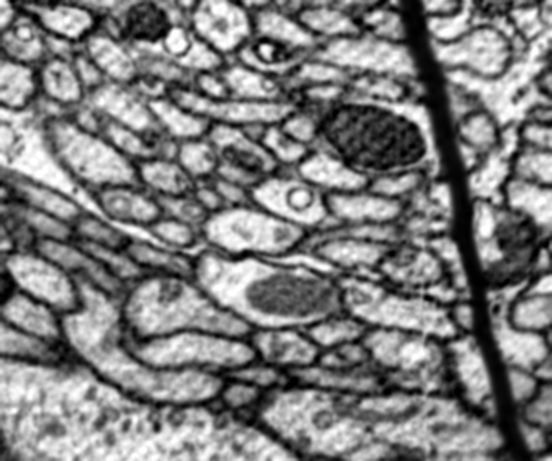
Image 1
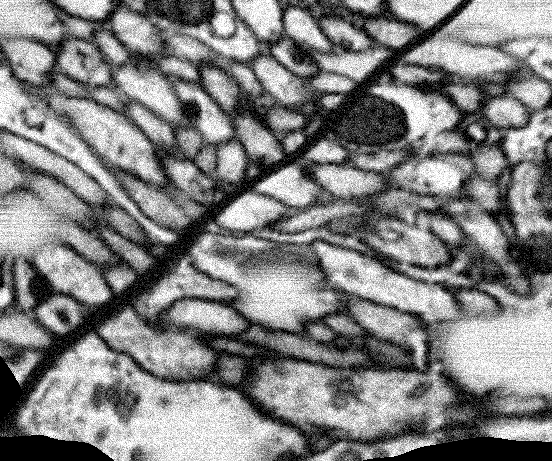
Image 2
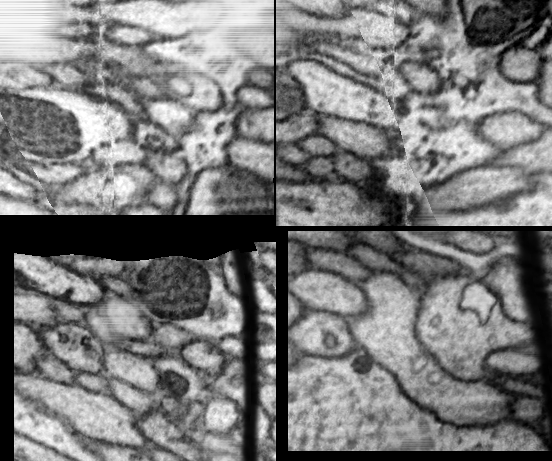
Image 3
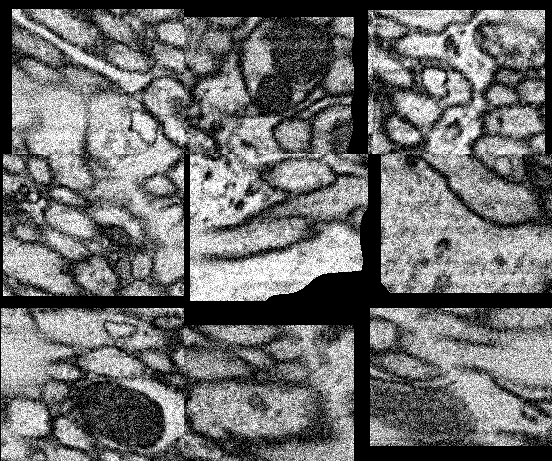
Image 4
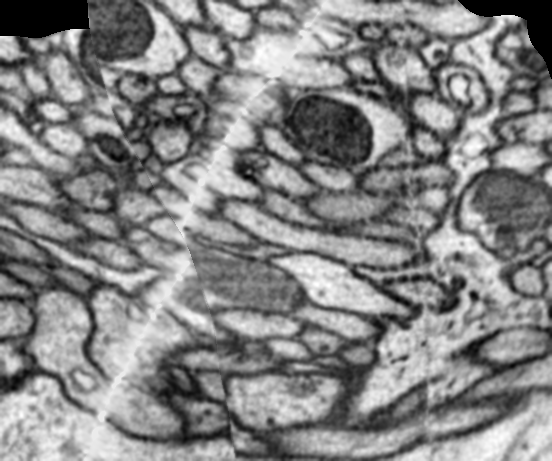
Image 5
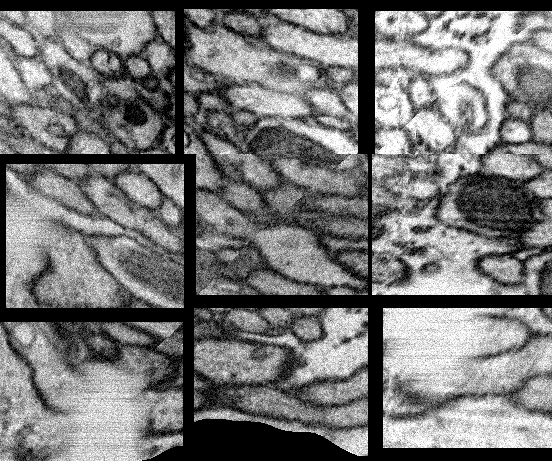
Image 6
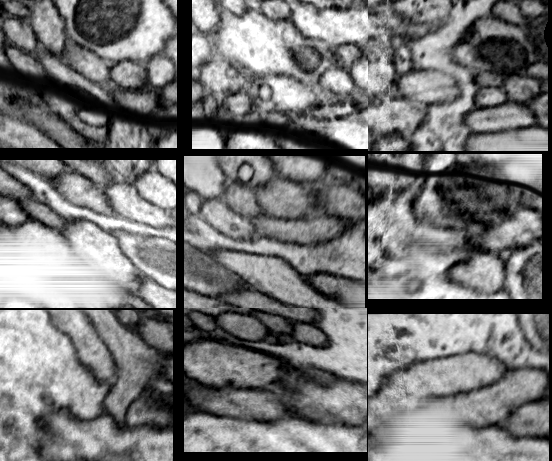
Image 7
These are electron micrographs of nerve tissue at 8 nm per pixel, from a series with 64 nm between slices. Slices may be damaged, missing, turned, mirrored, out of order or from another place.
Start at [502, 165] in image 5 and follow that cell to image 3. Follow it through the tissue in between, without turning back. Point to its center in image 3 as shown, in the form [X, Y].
[263, 159]

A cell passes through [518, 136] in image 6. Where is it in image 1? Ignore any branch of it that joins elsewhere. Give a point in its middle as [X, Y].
[534, 134]

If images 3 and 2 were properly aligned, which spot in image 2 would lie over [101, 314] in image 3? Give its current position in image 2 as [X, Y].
[102, 24]

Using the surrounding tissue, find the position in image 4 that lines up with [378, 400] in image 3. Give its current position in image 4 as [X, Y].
[425, 197]

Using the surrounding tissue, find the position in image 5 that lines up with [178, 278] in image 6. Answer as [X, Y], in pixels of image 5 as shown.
[214, 261]

